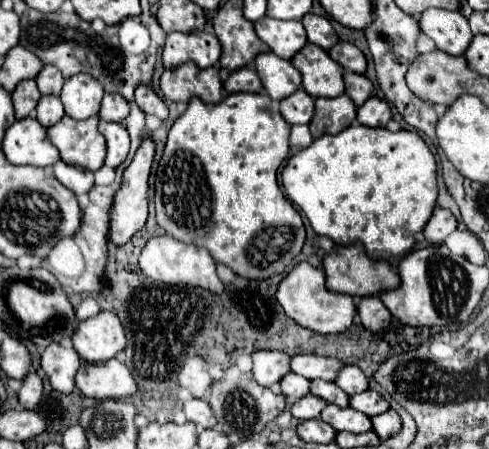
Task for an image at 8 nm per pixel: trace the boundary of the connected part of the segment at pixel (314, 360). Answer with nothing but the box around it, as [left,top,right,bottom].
[291,354,343,380]

